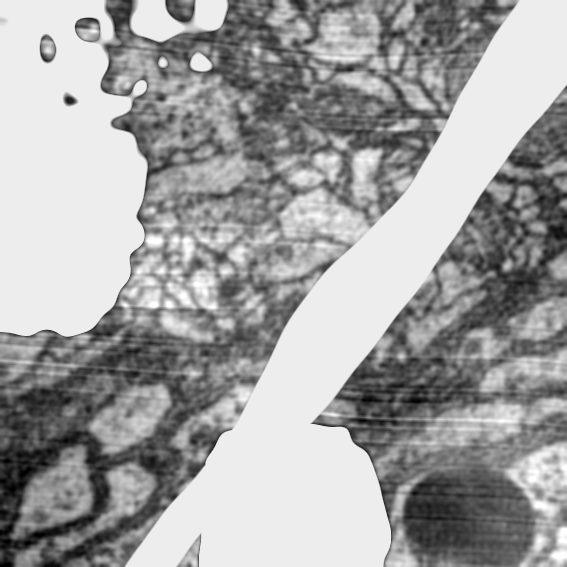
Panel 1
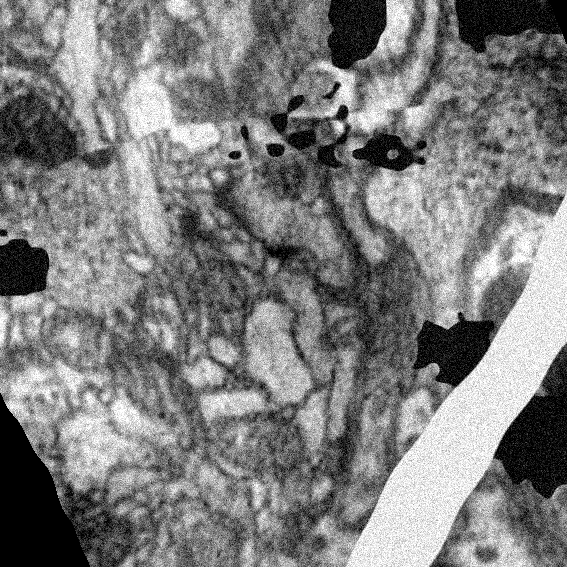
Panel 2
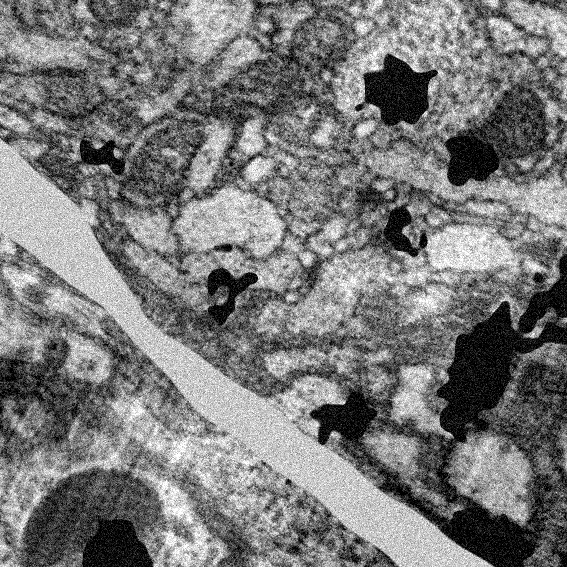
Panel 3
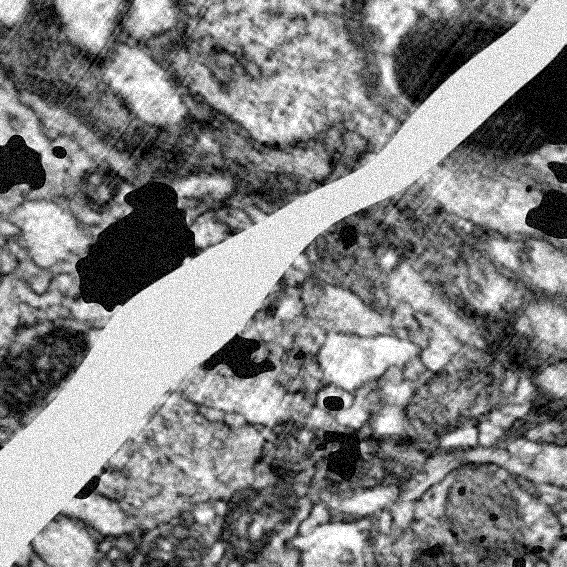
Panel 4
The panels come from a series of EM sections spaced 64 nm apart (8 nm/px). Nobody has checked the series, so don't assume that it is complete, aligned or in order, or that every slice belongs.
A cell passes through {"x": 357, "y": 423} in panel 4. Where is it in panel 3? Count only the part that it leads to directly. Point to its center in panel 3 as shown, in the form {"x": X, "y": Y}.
{"x": 251, "y": 141}

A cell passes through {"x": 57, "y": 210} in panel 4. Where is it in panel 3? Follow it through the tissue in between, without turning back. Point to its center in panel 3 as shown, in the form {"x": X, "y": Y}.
{"x": 461, "y": 247}

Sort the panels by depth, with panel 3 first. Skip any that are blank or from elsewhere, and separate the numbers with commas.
3, 2, 1, 4

